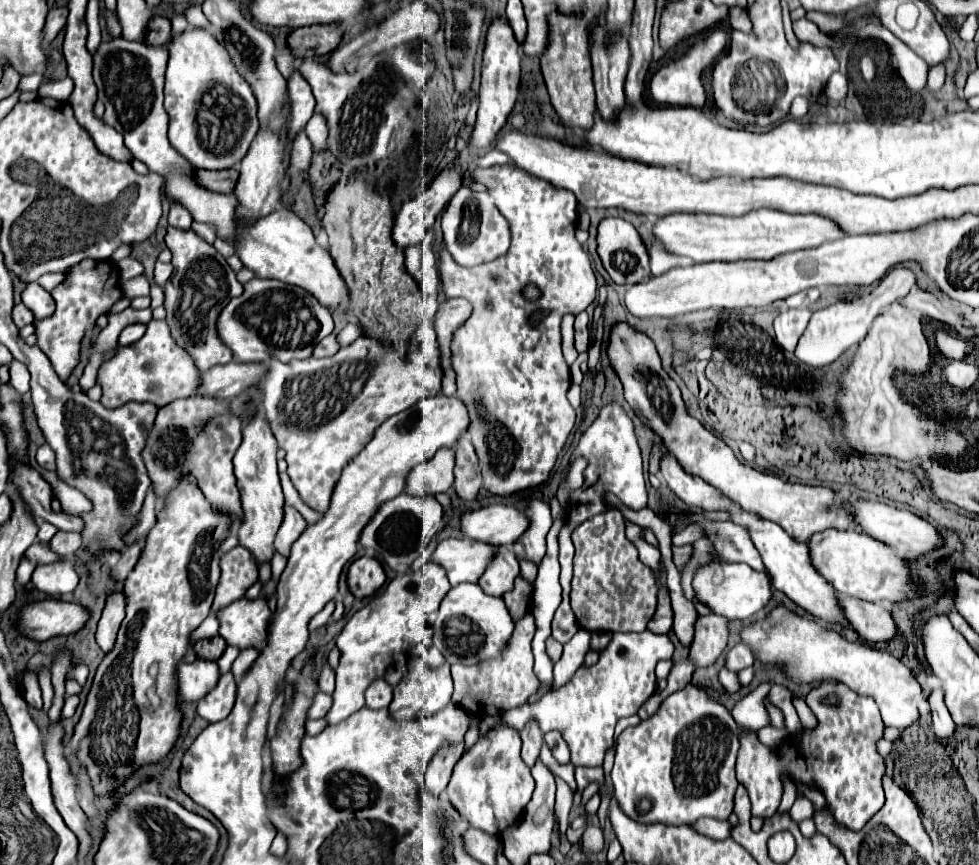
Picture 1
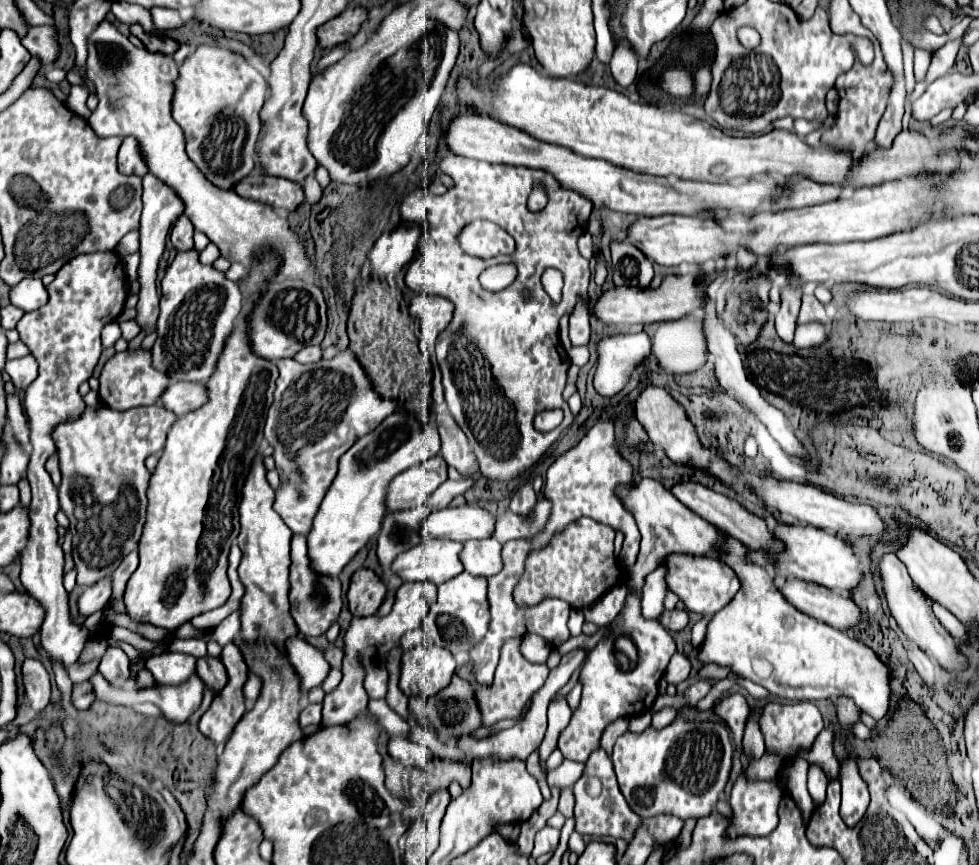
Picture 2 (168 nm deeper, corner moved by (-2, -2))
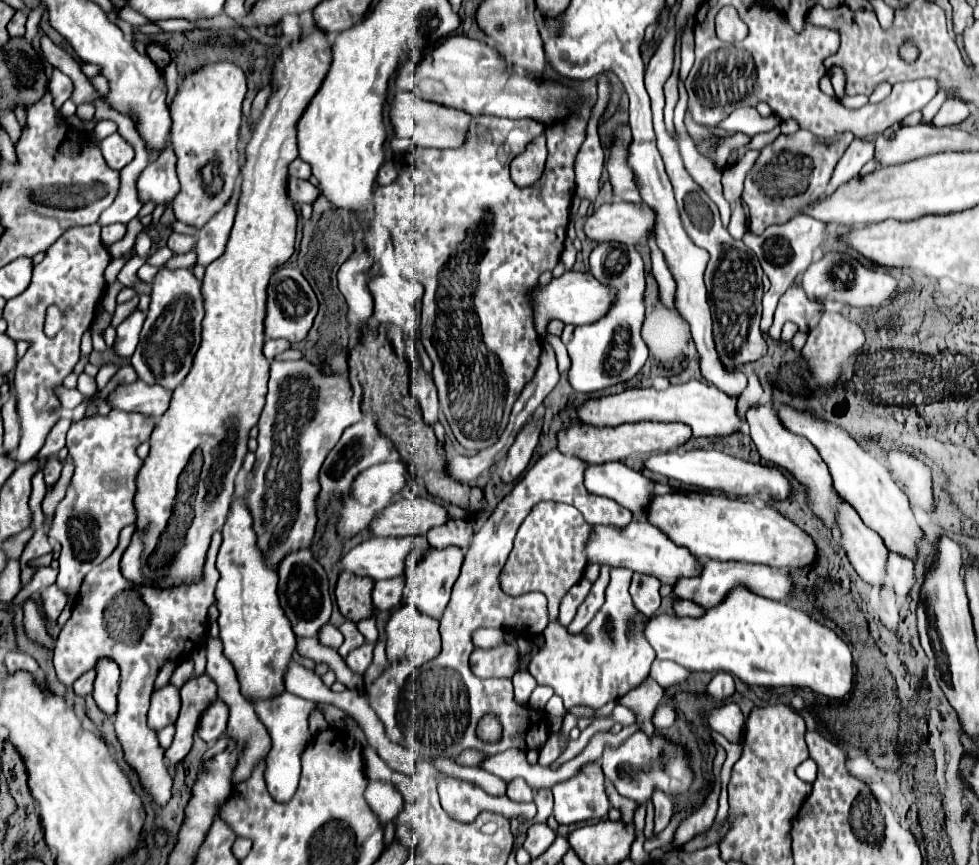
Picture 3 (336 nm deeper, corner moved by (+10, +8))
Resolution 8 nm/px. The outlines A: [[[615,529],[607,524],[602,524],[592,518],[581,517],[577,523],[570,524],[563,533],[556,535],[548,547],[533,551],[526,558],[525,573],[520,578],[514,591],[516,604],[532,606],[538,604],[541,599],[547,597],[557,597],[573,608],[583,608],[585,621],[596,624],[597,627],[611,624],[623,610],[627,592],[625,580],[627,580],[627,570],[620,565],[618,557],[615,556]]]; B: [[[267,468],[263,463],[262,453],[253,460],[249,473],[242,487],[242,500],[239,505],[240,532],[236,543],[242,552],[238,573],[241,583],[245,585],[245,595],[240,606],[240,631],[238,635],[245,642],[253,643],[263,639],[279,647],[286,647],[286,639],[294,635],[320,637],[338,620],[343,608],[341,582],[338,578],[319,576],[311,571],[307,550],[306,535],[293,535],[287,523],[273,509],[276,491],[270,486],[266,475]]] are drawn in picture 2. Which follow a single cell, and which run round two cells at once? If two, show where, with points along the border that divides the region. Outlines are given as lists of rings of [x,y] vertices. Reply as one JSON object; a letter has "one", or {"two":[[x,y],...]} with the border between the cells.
{"A":{"two":[[624,583],[611,587],[595,603],[583,608]]},"B":{"two":[[293,535],[289,543],[287,599],[289,602],[289,613],[299,633]]}}

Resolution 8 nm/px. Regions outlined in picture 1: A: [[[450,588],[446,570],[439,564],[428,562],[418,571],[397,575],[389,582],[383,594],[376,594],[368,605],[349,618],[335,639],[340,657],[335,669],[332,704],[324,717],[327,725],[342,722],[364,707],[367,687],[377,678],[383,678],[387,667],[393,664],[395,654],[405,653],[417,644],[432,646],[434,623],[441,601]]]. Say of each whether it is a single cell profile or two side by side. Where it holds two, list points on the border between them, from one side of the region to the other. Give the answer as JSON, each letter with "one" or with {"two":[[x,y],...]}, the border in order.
{"A":"one"}

